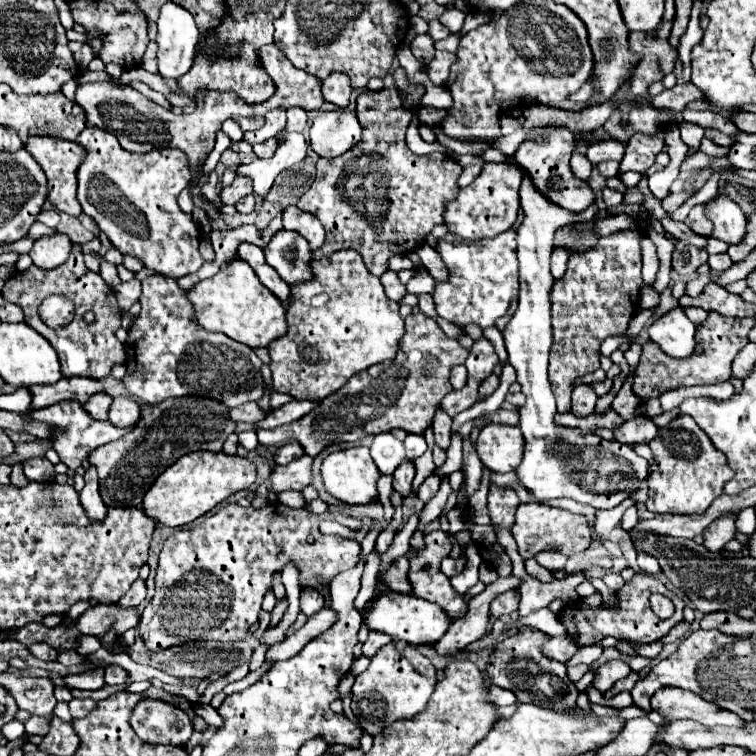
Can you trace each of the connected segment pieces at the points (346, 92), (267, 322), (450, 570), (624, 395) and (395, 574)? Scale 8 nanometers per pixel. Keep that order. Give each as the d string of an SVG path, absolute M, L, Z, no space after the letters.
M330 74L330 78L322 82L324 100L336 104L338 108L346 108L350 104L350 92L352 92L352 86L346 74Z
M244 260L232 262L228 268L222 268L214 278L198 282L188 292L190 302L196 310L196 320L212 332L222 332L228 338L242 342L250 348L266 348L272 340L286 334L286 308L262 282Z
M462 554L462 558L458 558L458 560L454 560L454 558L444 558L442 560L442 572L450 578L450 576L454 576L454 574L458 574L460 570L464 568L464 554Z
M632 376L626 380L626 384L620 388L620 392L616 394L616 398L612 402L612 408L618 414L622 414L624 420L630 420L640 412L640 402L638 402L638 398L634 398L634 392L630 390L630 382L632 382Z
M402 556L398 558L384 574L382 580L388 584L390 590L400 592L400 594L412 594L412 584L408 580L408 558Z

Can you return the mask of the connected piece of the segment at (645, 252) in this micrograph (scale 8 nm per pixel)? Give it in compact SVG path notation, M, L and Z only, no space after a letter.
M641 238L642 248L642 279L644 285L652 285L659 270L656 247L650 238Z

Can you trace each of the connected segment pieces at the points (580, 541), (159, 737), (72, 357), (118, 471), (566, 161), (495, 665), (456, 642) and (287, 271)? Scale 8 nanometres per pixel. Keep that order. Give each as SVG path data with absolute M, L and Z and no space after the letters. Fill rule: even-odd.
M528 502L528 504L518 506L512 536L518 544L518 554L522 558L534 558L544 548L554 548L566 556L572 556L590 546L590 530L588 530L584 516L576 516L568 510L552 508L552 506L538 504L538 502Z
M142 698L136 704L130 716L130 726L138 738L148 744L170 744L182 748L188 746L194 732L194 722L182 708L154 698Z
M74 246L68 260L54 270L38 270L36 266L32 266L24 274L14 274L12 278L8 278L2 288L2 298L6 298L12 304L18 304L26 316L24 322L38 330L38 334L42 334L54 346L54 350L58 350L58 356L62 358L62 374L66 378L74 374L88 378L106 378L114 364L126 362L124 344L114 334L120 328L122 310L116 302L116 296L112 294L112 288L102 280L102 276L86 268L80 246ZM52 294L68 296L76 306L76 316L66 328L50 330L38 318L38 306L42 304L42 298ZM86 312L94 312L96 318L92 324L84 320Z
M174 398L154 406L144 406L142 418L130 434L88 454L88 462L98 470L104 504L112 508L140 508L142 498L154 480L180 456L196 450L220 452L224 440L236 428L228 418L228 412L226 406L208 398Z
M530 134L522 142L522 146L516 150L514 160L528 172L534 186L538 186L538 190L542 190L542 194L546 194L546 198L550 198L554 204L564 206L572 212L580 212L594 202L594 192L588 188L588 184L584 180L574 178L574 174L570 170L572 148L574 148L574 136L570 136L570 134L544 134L544 136Z
M522 628L516 636L512 638L506 638L502 642L498 642L498 646L494 648L494 652L490 654L490 660L486 664L486 674L490 678L492 684L496 686L502 686L506 690L512 690L520 702L526 702L526 690L524 690L524 670L550 670L550 674L558 676L562 682L564 682L564 696L560 698L560 704L558 704L558 710L576 710L576 696L578 696L578 690L572 686L572 682L568 682L564 678L564 674L567 676L567 667L563 663L556 662L556 660L550 660L542 654L540 646L544 642L548 642L548 634L542 634L540 630L530 630L530 628Z
M514 574L502 578L498 576L492 584L488 584L484 588L484 592L480 592L478 596L474 596L470 602L468 602L468 614L460 620L454 620L452 626L450 626L450 632L438 640L434 644L434 650L440 654L440 656L454 656L456 652L464 650L470 642L474 640L480 640L484 634L486 634L486 626L488 626L488 620L490 620L490 602L510 590L510 588L518 588L520 586L520 578L516 578Z
M290 230L276 232L264 248L264 256L286 284L292 286L312 280L312 250L300 234Z

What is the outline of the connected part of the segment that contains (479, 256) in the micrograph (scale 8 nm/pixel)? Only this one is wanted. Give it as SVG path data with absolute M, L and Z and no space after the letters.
M510 228L494 238L462 242L446 234L438 242L438 252L444 264L450 270L446 282L436 282L434 304L438 314L464 328L470 322L476 322L480 328L494 326L494 322L508 312L510 302L518 296L518 256L516 256L516 232Z

